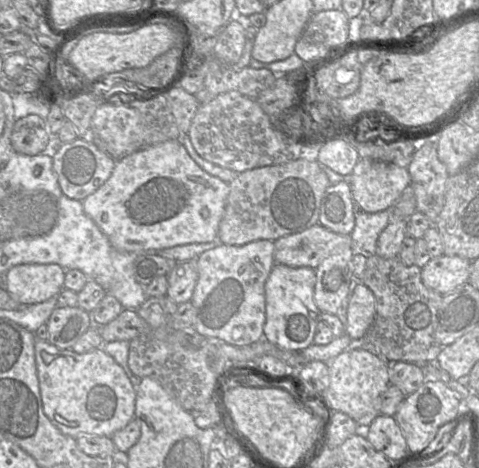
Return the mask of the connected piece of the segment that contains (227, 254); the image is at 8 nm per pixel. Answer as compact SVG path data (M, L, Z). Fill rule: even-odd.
M256 240L245 245L219 243L213 249L201 253L195 259L198 280L191 298L195 308L193 330L203 337L218 338L233 346L247 346L263 339L266 318L265 282L274 261L275 244L272 240Z

